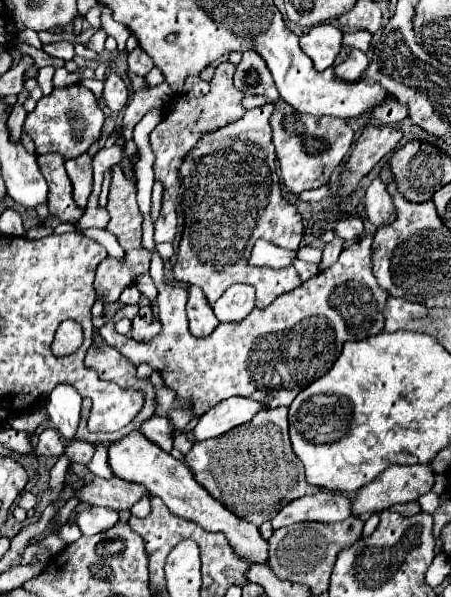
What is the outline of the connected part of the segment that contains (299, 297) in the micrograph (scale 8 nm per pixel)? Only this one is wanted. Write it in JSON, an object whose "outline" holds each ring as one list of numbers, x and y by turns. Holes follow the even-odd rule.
{"outline":[[151,109,133,131,133,141,139,149,139,163,135,165,137,173,137,203,143,211,143,247,151,253,151,271,149,275,159,289,157,307,159,321,163,325,161,333,149,343,137,343,115,331,113,323,105,323,99,333,105,343,115,347,125,355,135,367,149,363,153,369,159,369,165,377,165,385,175,393,176,408,168,413,176,430,185,428,193,415,201,417,211,407,233,395,245,395,261,399,267,407,291,405,291,401,315,379,323,377,337,357,345,341,361,341,371,335,377,335,385,327,383,309,389,299,389,293,383,291,371,271,371,241,373,235,359,239,359,243,345,247,337,263,313,279,301,283,289,293,279,295,269,307,255,307,243,321,237,323,219,323,209,337,193,337,189,333,186,303,188,293,185,287,173,287,159,273,159,267,165,267,163,257,155,249,153,241,153,223,149,217,151,209,151,189,153,189,153,151,149,147,149,131,161,121,163,111],[267,335,275,335,277,343,269,359],[267,361,271,369,279,375,267,375],[181,379,181,387,179,387]]}

